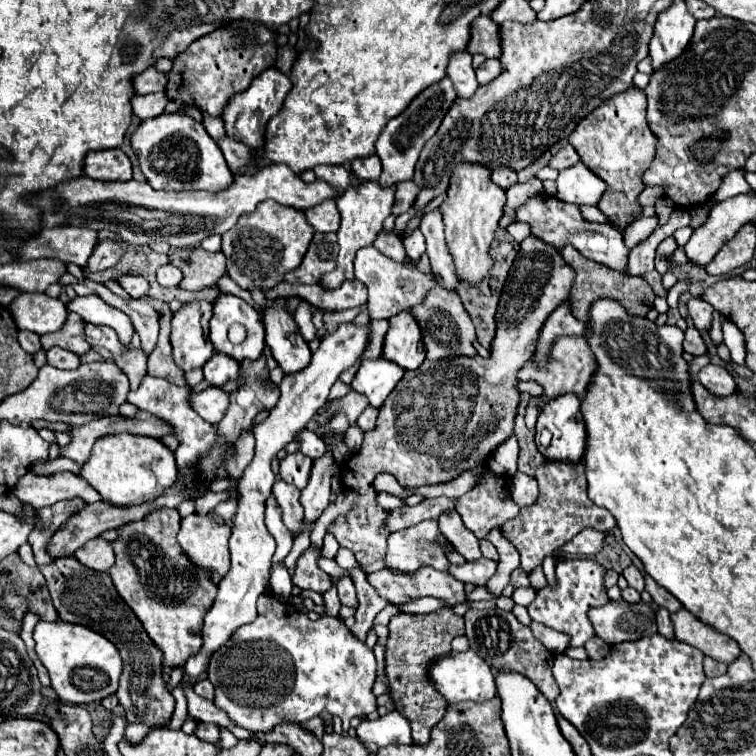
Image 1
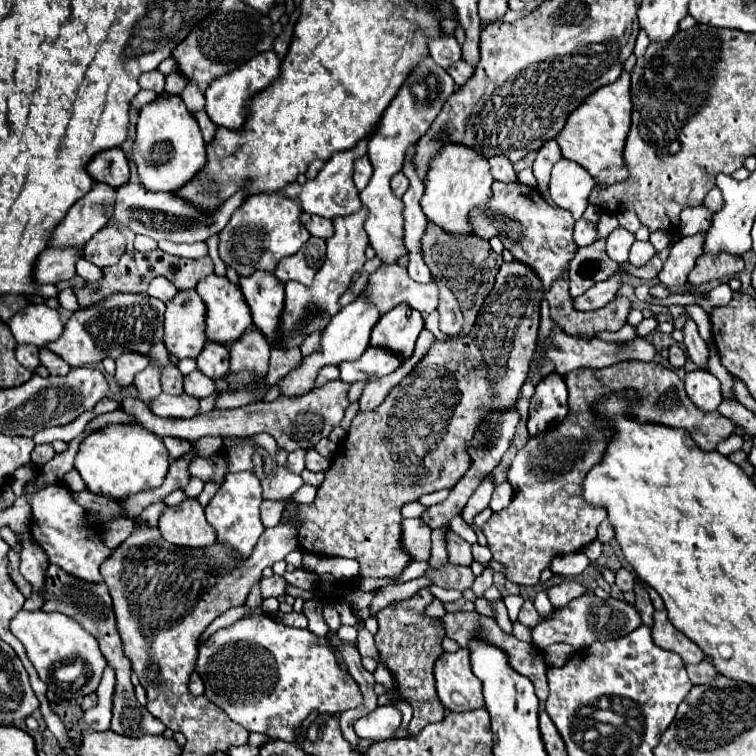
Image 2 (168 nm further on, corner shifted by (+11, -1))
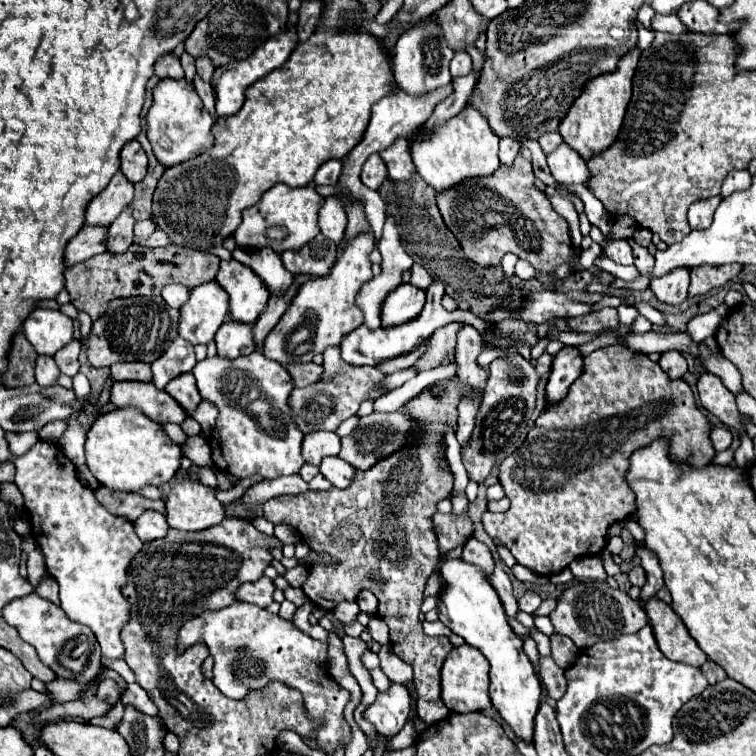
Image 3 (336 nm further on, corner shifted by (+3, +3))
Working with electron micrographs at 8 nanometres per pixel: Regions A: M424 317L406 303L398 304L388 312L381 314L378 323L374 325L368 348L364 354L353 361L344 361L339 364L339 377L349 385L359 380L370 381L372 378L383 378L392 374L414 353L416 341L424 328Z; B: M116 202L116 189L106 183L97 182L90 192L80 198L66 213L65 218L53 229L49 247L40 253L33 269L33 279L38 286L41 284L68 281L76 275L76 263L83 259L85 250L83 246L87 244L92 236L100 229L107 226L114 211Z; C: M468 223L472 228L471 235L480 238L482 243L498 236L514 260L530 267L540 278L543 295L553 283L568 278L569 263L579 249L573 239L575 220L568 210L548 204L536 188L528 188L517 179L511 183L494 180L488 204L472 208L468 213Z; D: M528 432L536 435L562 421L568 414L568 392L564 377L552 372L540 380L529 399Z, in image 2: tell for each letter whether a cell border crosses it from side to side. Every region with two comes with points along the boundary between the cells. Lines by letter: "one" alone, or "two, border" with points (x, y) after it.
A: two, border (369, 345), (390, 348), (403, 360)
B: two, border (49, 247), (66, 246), (82, 247)
C: one
D: one

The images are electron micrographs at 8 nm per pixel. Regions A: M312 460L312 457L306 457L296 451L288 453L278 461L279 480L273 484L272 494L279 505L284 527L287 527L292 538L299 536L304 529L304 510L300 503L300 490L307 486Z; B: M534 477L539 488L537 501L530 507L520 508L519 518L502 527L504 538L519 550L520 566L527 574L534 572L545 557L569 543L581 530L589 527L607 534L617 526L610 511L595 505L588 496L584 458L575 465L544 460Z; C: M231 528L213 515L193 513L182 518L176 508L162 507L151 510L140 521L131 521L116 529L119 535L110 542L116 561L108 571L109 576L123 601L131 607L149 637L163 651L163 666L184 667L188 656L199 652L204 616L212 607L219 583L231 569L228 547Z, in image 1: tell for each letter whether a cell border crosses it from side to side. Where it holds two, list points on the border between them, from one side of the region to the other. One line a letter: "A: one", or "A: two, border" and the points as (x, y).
A: two, border (278, 480), (287, 482), (299, 490)
B: one
C: two, border (182, 518), (176, 534), (176, 541), (182, 553), (217, 586)

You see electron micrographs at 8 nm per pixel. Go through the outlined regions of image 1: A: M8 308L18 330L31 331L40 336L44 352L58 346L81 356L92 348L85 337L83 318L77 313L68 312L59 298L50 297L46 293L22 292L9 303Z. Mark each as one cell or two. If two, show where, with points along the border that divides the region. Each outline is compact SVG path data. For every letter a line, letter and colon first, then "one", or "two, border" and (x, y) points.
A: two, border (68, 312), (67, 318), (59, 328), (40, 336)

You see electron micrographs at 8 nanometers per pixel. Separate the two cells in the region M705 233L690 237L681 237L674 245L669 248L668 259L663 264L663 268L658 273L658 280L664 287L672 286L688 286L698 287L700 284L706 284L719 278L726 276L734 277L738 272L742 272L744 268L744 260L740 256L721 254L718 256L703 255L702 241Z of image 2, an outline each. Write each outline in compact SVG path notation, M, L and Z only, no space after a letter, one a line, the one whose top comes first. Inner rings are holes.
M705 233L681 237L669 248L668 259L658 273L658 280L664 287L687 286L688 275L693 270L696 259L702 254Z
M721 254L718 256L703 255L696 259L694 268L688 275L687 286L698 287L726 276L734 277L744 268L744 260L740 256Z

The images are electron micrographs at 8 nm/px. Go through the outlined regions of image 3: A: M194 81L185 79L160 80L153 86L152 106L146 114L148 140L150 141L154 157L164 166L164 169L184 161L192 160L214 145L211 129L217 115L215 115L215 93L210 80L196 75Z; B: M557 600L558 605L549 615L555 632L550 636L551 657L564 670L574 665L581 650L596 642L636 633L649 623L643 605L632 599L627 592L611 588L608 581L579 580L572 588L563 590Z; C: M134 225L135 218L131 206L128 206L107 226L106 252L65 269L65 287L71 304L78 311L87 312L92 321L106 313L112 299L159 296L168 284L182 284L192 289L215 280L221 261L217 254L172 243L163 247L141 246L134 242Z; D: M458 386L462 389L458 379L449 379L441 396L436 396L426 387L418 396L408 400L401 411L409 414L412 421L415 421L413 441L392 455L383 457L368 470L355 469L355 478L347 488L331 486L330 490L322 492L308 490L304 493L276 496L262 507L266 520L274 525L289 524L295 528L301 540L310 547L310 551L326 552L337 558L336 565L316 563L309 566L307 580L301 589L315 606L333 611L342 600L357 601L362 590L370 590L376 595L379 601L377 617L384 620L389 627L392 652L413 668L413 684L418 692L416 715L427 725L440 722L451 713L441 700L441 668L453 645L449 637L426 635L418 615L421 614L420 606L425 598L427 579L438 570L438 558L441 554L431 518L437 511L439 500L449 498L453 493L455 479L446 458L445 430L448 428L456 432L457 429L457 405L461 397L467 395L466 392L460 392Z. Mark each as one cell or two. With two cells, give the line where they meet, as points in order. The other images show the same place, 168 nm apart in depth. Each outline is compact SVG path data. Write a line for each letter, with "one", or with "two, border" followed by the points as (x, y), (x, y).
A: two, border (191, 82), (203, 108), (214, 120)
B: two, border (554, 633), (566, 635), (581, 649)
C: two, border (134, 243), (124, 252), (106, 252)
D: one

